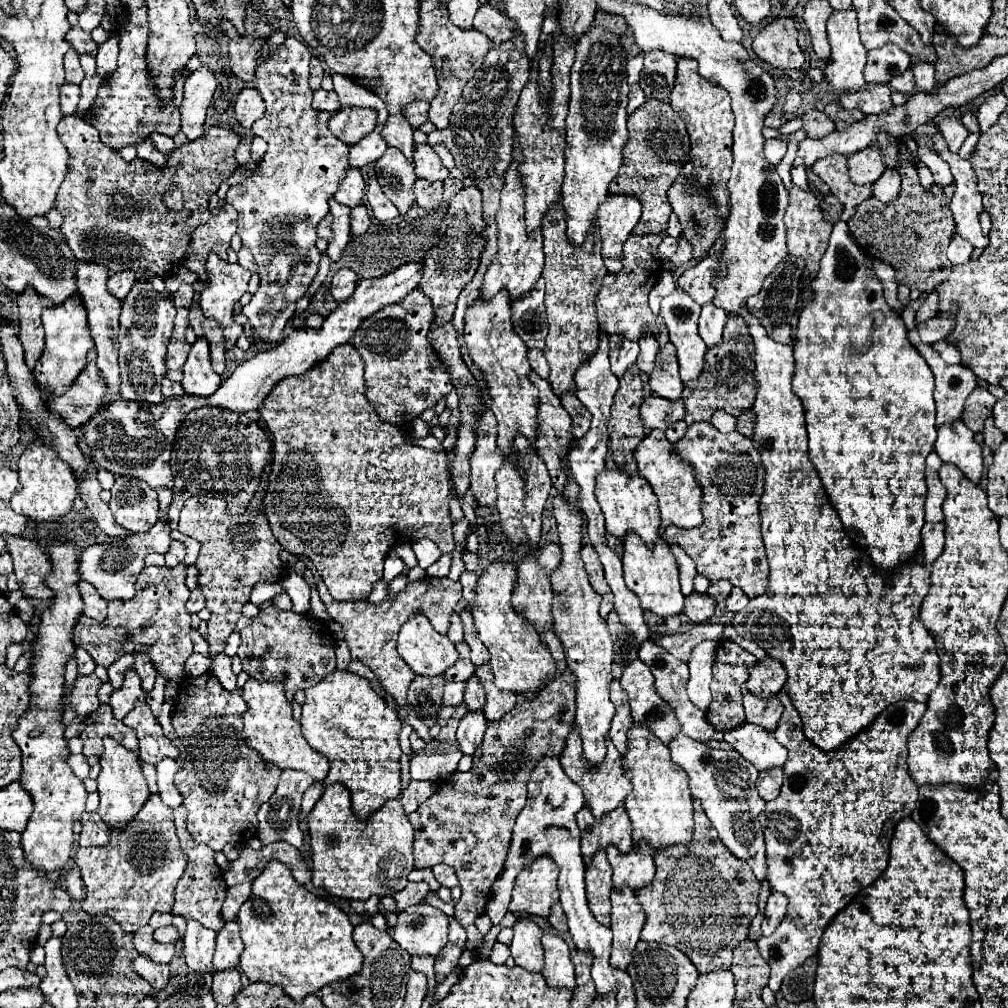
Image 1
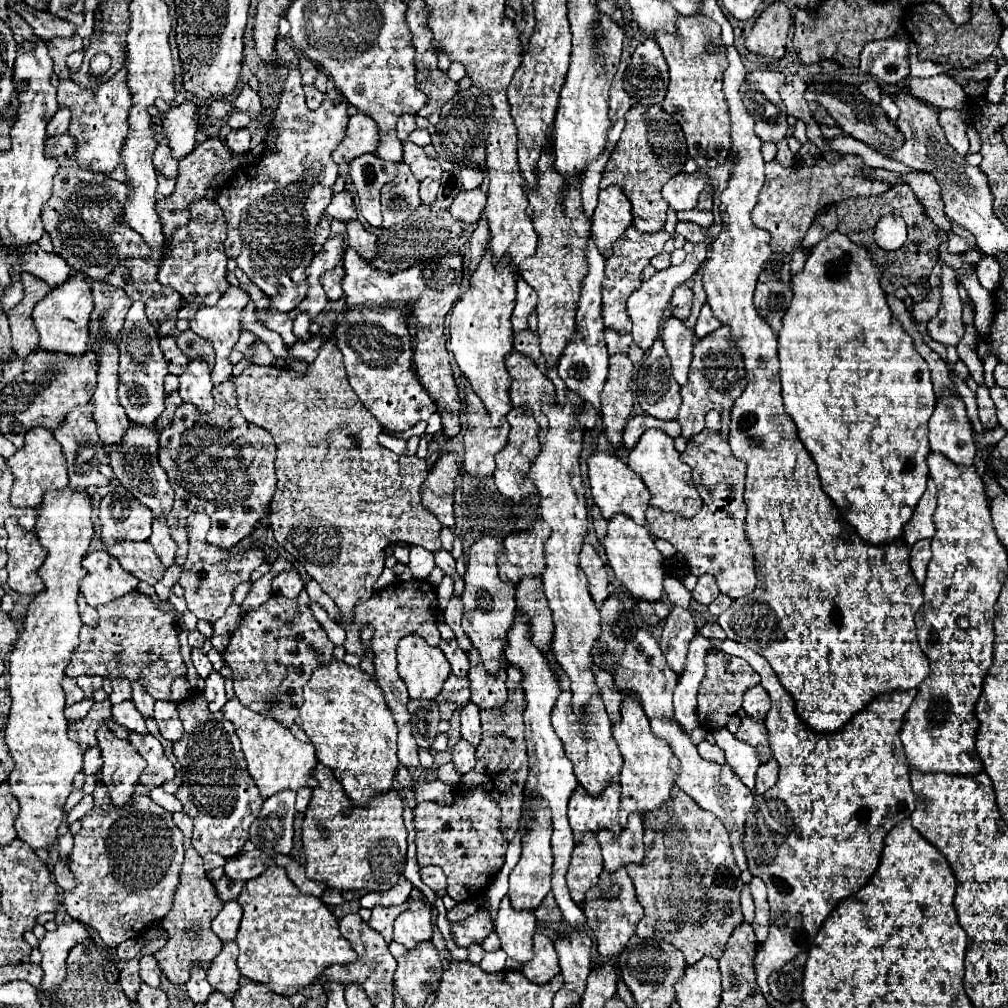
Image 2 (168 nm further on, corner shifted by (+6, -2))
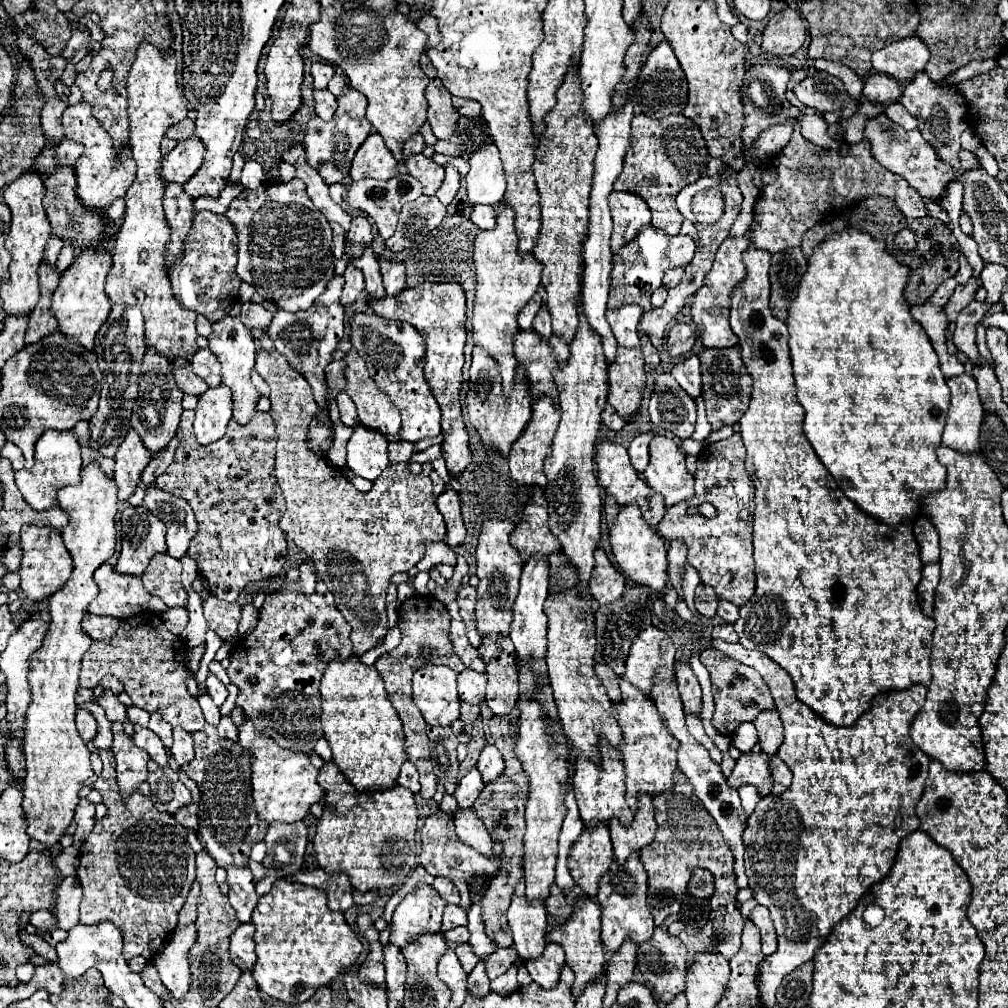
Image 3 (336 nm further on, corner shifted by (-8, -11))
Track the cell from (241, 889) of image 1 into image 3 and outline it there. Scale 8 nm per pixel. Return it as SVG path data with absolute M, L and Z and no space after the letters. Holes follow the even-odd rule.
M243 923L239 925L239 929L231 935L231 959L233 963L241 969L241 971L251 971L257 955L255 955L255 943L253 943L253 933L255 927L253 923Z

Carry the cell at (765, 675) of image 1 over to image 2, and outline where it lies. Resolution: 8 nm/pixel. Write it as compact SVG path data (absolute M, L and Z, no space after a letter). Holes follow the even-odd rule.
M753 686L743 694L743 710L745 714L753 716L753 718L765 718L767 710L769 710L769 694L763 686Z

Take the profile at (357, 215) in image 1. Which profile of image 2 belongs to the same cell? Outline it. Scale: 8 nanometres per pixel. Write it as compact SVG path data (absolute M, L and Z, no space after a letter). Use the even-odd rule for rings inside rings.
M349 220L347 222L347 238L349 238L349 248L357 250L361 258L369 260L375 254L375 240L377 236L369 230L359 220Z

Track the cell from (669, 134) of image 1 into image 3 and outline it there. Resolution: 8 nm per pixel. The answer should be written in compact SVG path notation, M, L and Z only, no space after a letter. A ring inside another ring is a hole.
M635 115L631 121L631 139L633 145L627 149L623 171L615 181L615 191L629 191L643 197L653 213L653 225L667 235L677 235L683 215L675 205L675 197L683 187L695 183L705 173L709 161L701 129L683 115L669 115L665 119Z

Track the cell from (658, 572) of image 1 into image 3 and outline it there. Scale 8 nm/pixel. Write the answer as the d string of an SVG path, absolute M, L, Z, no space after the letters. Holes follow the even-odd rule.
M635 503L621 507L617 519L609 527L609 541L611 541L611 551L615 557L615 563L627 577L631 577L639 585L647 585L649 589L663 593L667 589L667 551L663 545L663 539L659 533L649 527Z

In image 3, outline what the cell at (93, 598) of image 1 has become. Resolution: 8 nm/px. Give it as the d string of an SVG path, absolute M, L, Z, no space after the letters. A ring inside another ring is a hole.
M85 613L83 621L81 621L81 629L91 635L91 639L97 639L97 641L111 641L115 631L119 629L119 623L121 619L115 619L115 617L99 617L99 615L89 615Z

